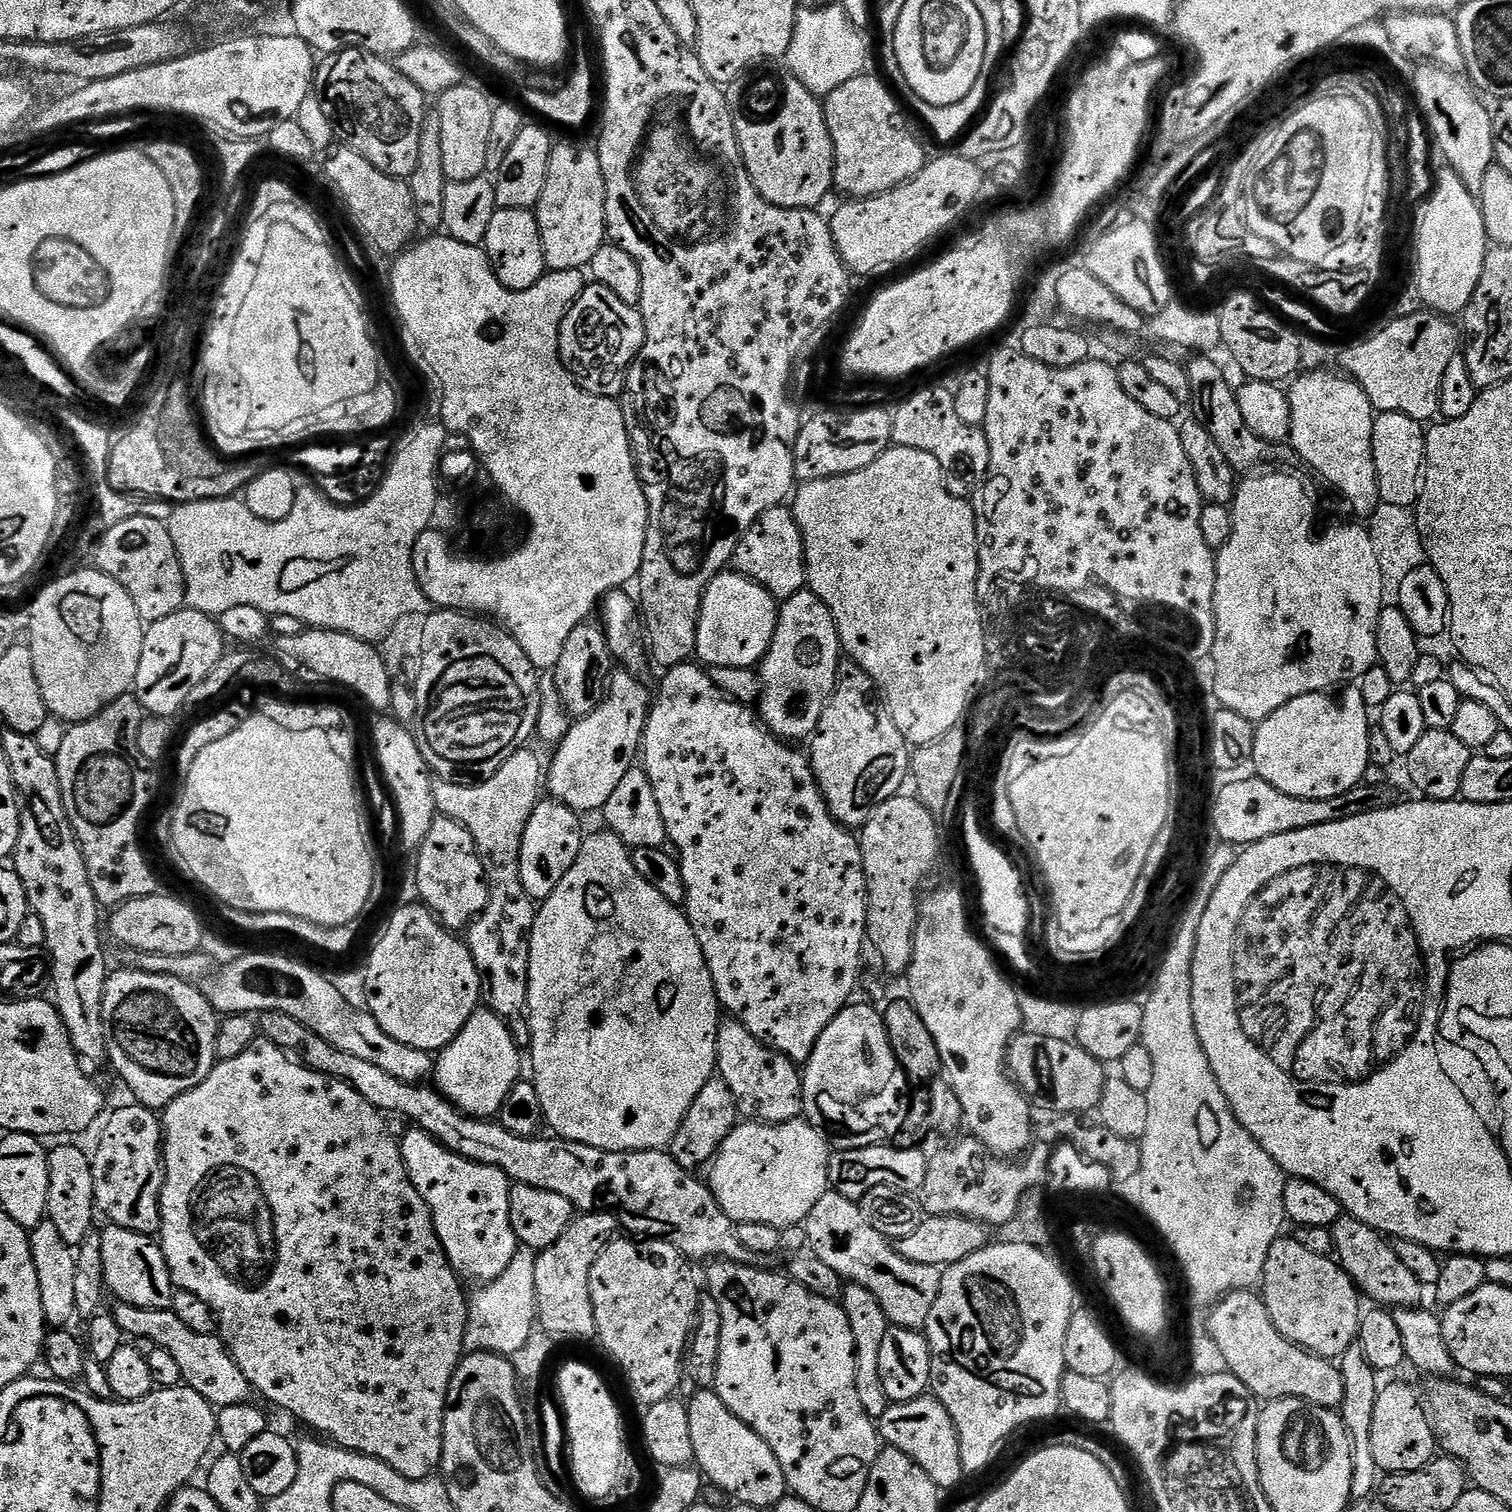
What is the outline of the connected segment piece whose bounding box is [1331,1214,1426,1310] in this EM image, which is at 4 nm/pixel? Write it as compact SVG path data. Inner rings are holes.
M1341 1214L1333 1222L1331 1230L1335 1259L1344 1273L1356 1283L1357 1289L1367 1299L1369 1296L1373 1300L1373 1305L1395 1310L1415 1308L1421 1303L1419 1300L1426 1292L1425 1285L1420 1284L1413 1272L1396 1257L1393 1245L1381 1233L1366 1226L1366 1222L1347 1214Z

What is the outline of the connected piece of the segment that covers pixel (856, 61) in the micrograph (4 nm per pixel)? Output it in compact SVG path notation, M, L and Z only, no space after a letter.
M832 3L829 8L800 8L788 47L787 71L814 95L821 98L829 96L838 90L838 86L843 86L865 71L868 48L860 36L863 36L861 29L852 25L846 10L839 3Z

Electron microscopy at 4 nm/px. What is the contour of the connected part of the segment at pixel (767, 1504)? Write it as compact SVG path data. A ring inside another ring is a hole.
M697 1390L692 1399L687 1401L686 1407L690 1420L690 1446L695 1467L707 1479L709 1476L726 1495L733 1496L736 1504L745 1504L754 1510L772 1510L782 1497L789 1495L790 1489L782 1474L782 1466L778 1466L778 1458L774 1458L774 1450L770 1450L770 1446L766 1446L766 1442L751 1426L742 1422L724 1405L715 1390Z

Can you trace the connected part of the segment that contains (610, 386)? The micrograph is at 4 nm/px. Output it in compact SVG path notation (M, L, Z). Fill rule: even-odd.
M595 282L589 283L582 294L565 311L560 322L560 360L568 375L577 381L584 391L595 396L621 395L626 384L626 373L630 365L639 357L640 347L644 344L644 323L639 311L633 305L622 302L618 294L606 290L606 286Z

